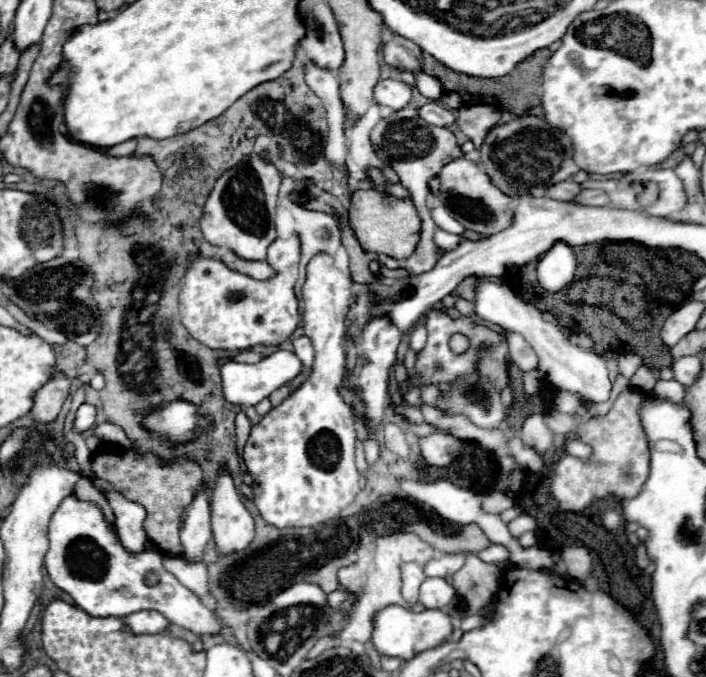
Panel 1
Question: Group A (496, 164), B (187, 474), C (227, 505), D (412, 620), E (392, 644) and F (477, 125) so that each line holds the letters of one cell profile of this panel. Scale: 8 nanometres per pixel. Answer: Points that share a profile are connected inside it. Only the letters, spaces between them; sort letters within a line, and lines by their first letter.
A
B
C
D E
F

